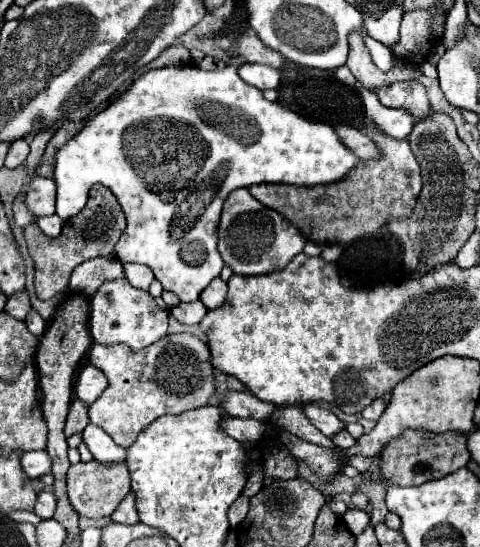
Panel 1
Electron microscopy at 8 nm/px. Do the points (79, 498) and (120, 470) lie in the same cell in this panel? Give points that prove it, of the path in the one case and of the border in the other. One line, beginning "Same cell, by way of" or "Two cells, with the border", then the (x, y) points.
Same cell, by way of (78, 505), (97, 504)

